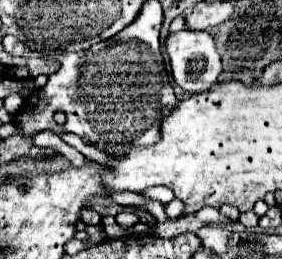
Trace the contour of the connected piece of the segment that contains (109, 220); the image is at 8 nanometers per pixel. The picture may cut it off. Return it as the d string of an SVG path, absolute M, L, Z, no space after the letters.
M106 216L102 219L102 225L109 239L122 238L129 235L127 229L124 229L115 220L113 216Z

